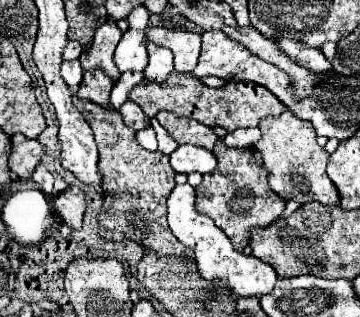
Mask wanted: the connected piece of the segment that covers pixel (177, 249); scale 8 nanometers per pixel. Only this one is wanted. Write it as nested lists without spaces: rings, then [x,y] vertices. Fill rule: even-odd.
[[[73,95],[75,107],[83,113],[85,121],[93,129],[95,143],[99,147],[99,169],[103,173],[103,209],[99,223],[105,229],[119,231],[143,247],[149,247],[157,255],[185,255],[193,257],[183,243],[169,231],[167,223],[167,197],[175,187],[175,171],[169,167],[169,157],[161,151],[147,151],[135,139],[135,129],[127,127],[119,111],[101,107],[87,99]]]

